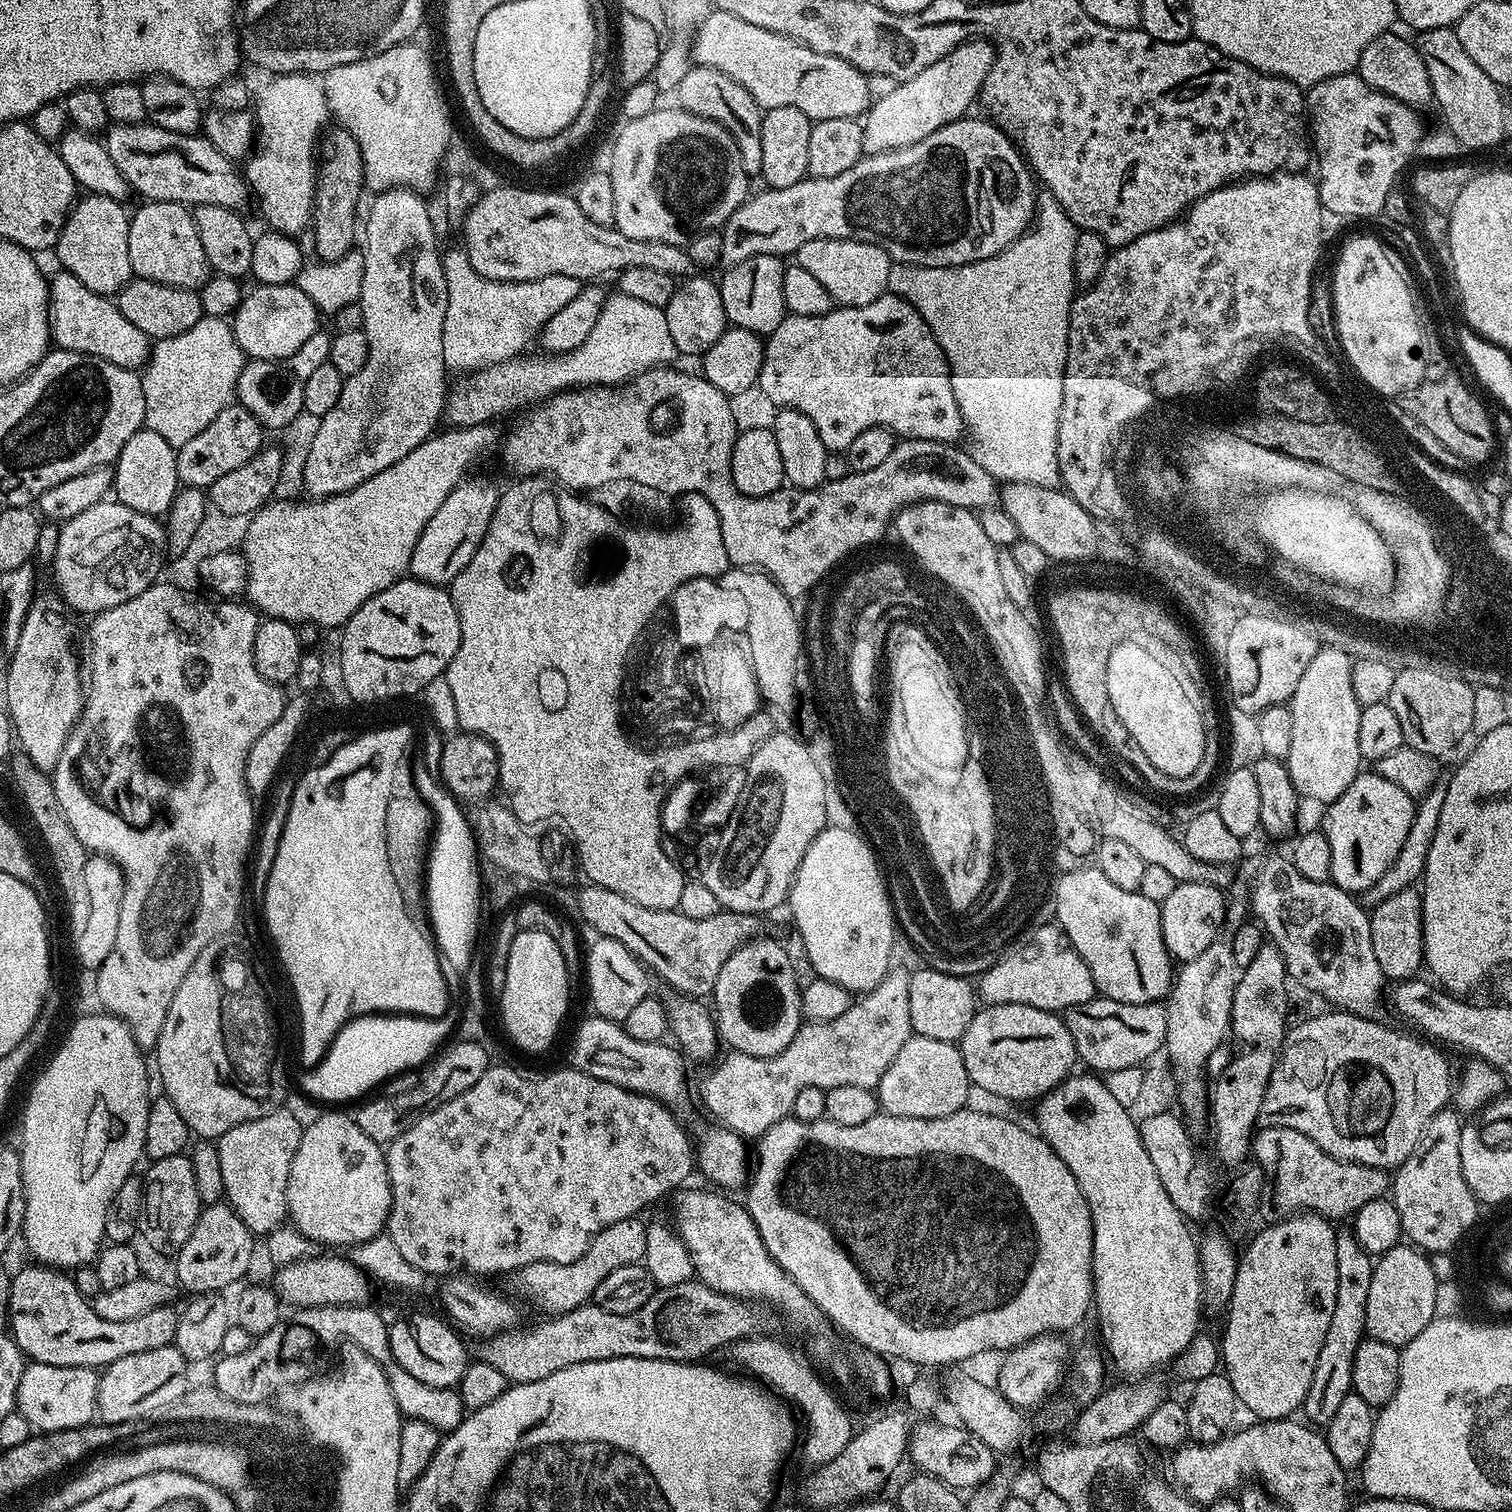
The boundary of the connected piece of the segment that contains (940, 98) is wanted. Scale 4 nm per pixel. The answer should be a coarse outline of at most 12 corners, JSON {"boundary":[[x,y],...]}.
{"boundary":[[966,40],[877,95],[865,153],[967,117],[995,57]]}

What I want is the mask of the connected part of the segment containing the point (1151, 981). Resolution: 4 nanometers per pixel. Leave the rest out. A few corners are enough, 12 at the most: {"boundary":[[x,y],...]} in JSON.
{"boundary":[[1095,866],[1058,882],[1059,927],[1103,999],[1155,1004],[1160,905]]}

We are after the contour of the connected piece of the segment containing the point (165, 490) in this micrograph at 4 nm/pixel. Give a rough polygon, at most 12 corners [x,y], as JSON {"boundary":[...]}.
{"boundary":[[143,427],[114,465],[114,496],[163,517],[181,487],[177,449]]}

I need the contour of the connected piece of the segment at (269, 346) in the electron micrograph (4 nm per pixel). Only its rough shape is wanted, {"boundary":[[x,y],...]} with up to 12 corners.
{"boundary":[[260,282],[230,317],[248,360],[290,358],[322,313],[295,282]]}

